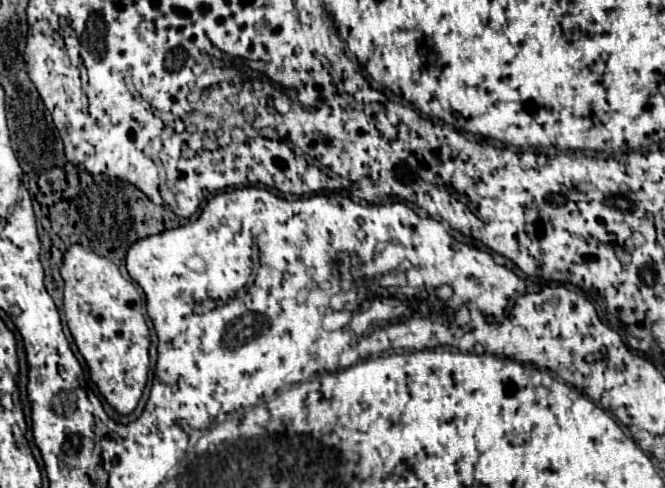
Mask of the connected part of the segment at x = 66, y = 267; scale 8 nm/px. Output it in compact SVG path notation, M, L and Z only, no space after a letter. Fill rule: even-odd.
M82 244L68 246L62 256L60 276L64 280L66 322L78 352L88 364L90 380L120 416L132 414L142 398L150 366L150 330L144 320L138 290L122 278L112 260Z

